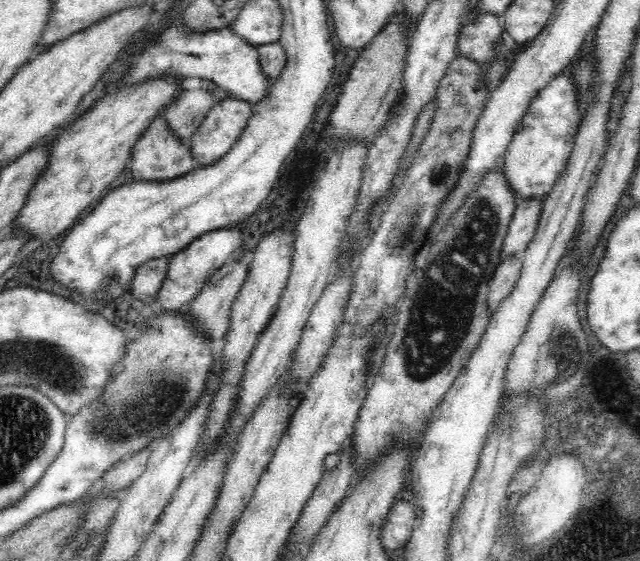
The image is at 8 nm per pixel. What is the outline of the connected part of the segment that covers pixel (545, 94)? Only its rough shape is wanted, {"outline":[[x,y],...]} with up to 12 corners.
{"outline":[[558,74],[531,100],[501,167],[518,201],[545,197],[584,115]]}

